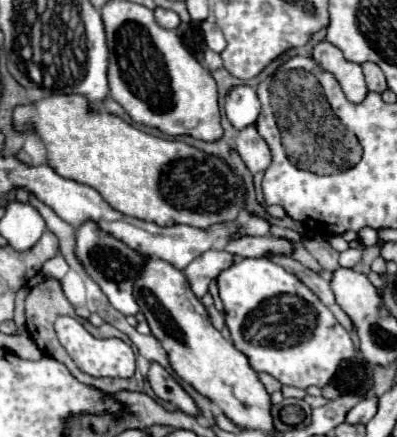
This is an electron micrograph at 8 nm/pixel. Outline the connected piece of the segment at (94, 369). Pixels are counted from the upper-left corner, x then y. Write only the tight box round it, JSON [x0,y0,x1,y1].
[55,316,135,378]

